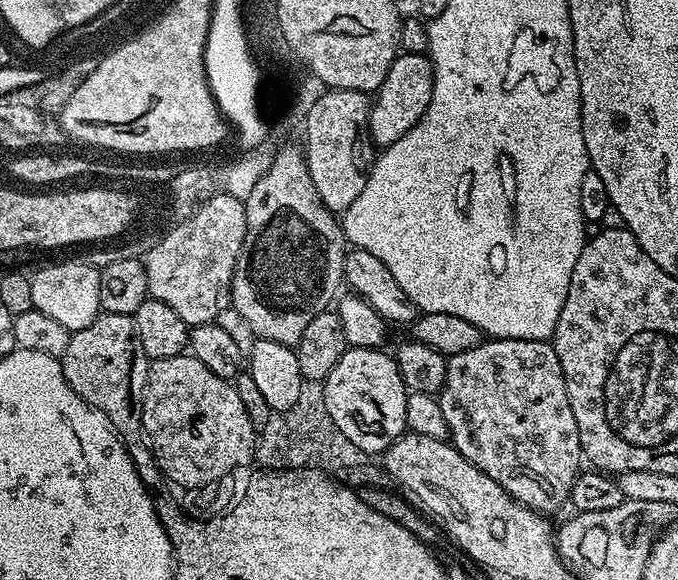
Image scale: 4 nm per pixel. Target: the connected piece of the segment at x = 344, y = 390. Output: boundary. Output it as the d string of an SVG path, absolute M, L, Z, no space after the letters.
M349 347L338 358L338 366L322 382L324 401L334 426L366 454L382 454L398 437L404 435L406 422L406 398L408 387L402 382L395 359L377 348Z

